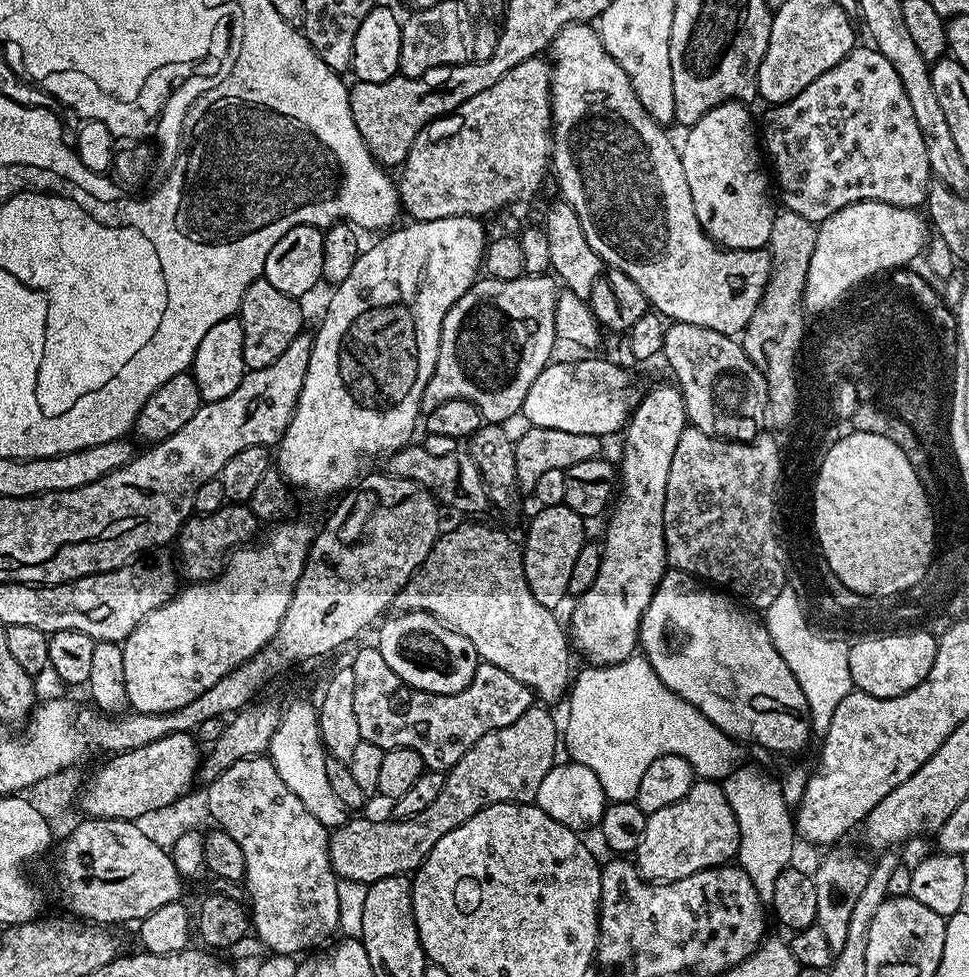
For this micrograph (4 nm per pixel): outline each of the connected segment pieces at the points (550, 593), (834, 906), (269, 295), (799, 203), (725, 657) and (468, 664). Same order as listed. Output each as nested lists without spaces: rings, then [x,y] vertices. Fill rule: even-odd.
[[[563,504],[542,506],[532,518],[525,540],[522,540],[523,574],[534,598],[542,606],[557,609],[568,596],[571,571],[581,548],[586,543],[585,517]]]
[[[837,842],[827,849],[828,852],[820,860],[816,872],[812,876],[814,891],[818,897],[818,914],[816,924],[822,926],[826,939],[830,942],[830,950],[835,954],[842,950],[846,943],[846,934],[850,930],[850,918],[854,914],[854,906],[862,895],[866,881],[870,879],[873,861],[867,860],[854,845],[849,842]]]
[[[263,278],[250,282],[242,302],[238,318],[242,322],[242,358],[245,369],[251,370],[270,366],[286,354],[286,346],[294,342],[304,331],[304,312],[300,309],[301,301],[294,296],[282,294],[275,286]]]
[[[853,47],[836,68],[814,78],[794,99],[771,105],[764,116],[762,148],[770,168],[772,163],[774,184],[780,187],[780,200],[784,203],[781,205],[787,211],[802,214],[814,225],[858,202],[886,202],[899,208],[919,209],[934,183],[930,158],[926,158],[926,142],[906,99],[902,78],[875,47],[860,47]]]
[[[665,571],[640,623],[639,647],[643,659],[650,662],[667,688],[702,710],[702,714],[726,735],[740,742],[749,740],[752,744],[761,744],[772,752],[800,752],[814,736],[806,694],[802,694],[798,678],[794,678],[790,666],[786,666],[782,654],[778,654],[778,646],[774,646],[768,627],[757,617],[755,620],[751,611],[743,610],[748,611],[731,595],[701,582],[689,572]]]
[[[428,612],[392,614],[379,628],[378,647],[382,658],[386,658],[386,666],[390,666],[390,670],[394,670],[394,674],[398,674],[402,682],[423,692],[454,694],[470,683],[476,673],[476,667],[482,663],[470,638],[448,627]]]

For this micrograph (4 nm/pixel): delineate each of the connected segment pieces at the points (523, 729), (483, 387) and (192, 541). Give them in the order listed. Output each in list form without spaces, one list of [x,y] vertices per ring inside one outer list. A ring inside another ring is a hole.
[[[544,706],[530,707],[526,710],[526,714],[522,714],[522,718],[518,718],[518,722],[510,722],[510,726],[490,730],[490,734],[478,738],[478,742],[474,742],[474,746],[470,746],[470,750],[462,754],[459,762],[448,769],[438,798],[434,798],[434,803],[426,806],[422,814],[414,814],[405,820],[349,818],[344,821],[342,827],[331,829],[328,838],[328,853],[337,877],[341,880],[353,880],[370,885],[382,878],[415,873],[420,863],[430,854],[430,850],[438,846],[438,838],[450,834],[450,830],[462,826],[483,808],[489,808],[492,804],[526,804],[535,801],[543,778],[557,763],[556,744],[558,748],[558,730],[554,726],[549,709]]]
[[[525,274],[513,280],[477,279],[450,306],[442,322],[438,362],[421,409],[430,413],[450,398],[462,398],[478,406],[486,424],[504,424],[515,412],[517,415],[534,378],[548,367],[552,351],[558,347],[554,330],[557,291],[557,281],[548,274]]]
[[[225,502],[213,513],[193,514],[184,521],[176,535],[174,548],[180,551],[178,568],[188,582],[214,580],[224,570],[226,557],[233,550],[257,539],[256,531],[262,528],[260,519],[248,504]]]

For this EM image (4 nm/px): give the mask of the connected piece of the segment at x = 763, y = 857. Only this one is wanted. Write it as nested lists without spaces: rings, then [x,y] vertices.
[[[744,764],[727,776],[722,787],[734,810],[734,818],[738,818],[738,866],[754,882],[761,898],[771,897],[774,880],[793,863],[792,851],[798,845],[794,816],[782,794],[781,781],[756,766]]]

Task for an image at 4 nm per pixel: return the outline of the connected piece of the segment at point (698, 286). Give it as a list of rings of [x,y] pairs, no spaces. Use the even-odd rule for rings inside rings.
[[[591,23],[568,24],[553,38],[550,45],[552,69],[552,159],[551,171],[556,172],[556,184],[560,187],[559,195],[570,206],[574,206],[574,214],[578,214],[578,222],[582,222],[582,234],[586,234],[586,242],[594,246],[608,268],[617,268],[626,274],[626,278],[634,278],[646,294],[649,305],[661,316],[672,322],[690,322],[694,326],[706,326],[710,330],[718,330],[722,334],[735,337],[743,333],[744,327],[750,322],[754,310],[760,305],[768,279],[772,273],[772,258],[764,248],[722,248],[716,241],[709,238],[704,227],[698,222],[698,214],[694,214],[694,198],[690,198],[690,182],[686,182],[686,170],[682,170],[680,152],[672,145],[667,136],[665,125],[659,124],[638,102],[638,94],[634,94],[634,86],[630,86],[630,78],[626,78],[626,70],[610,58],[606,46],[602,46],[599,31]]]

